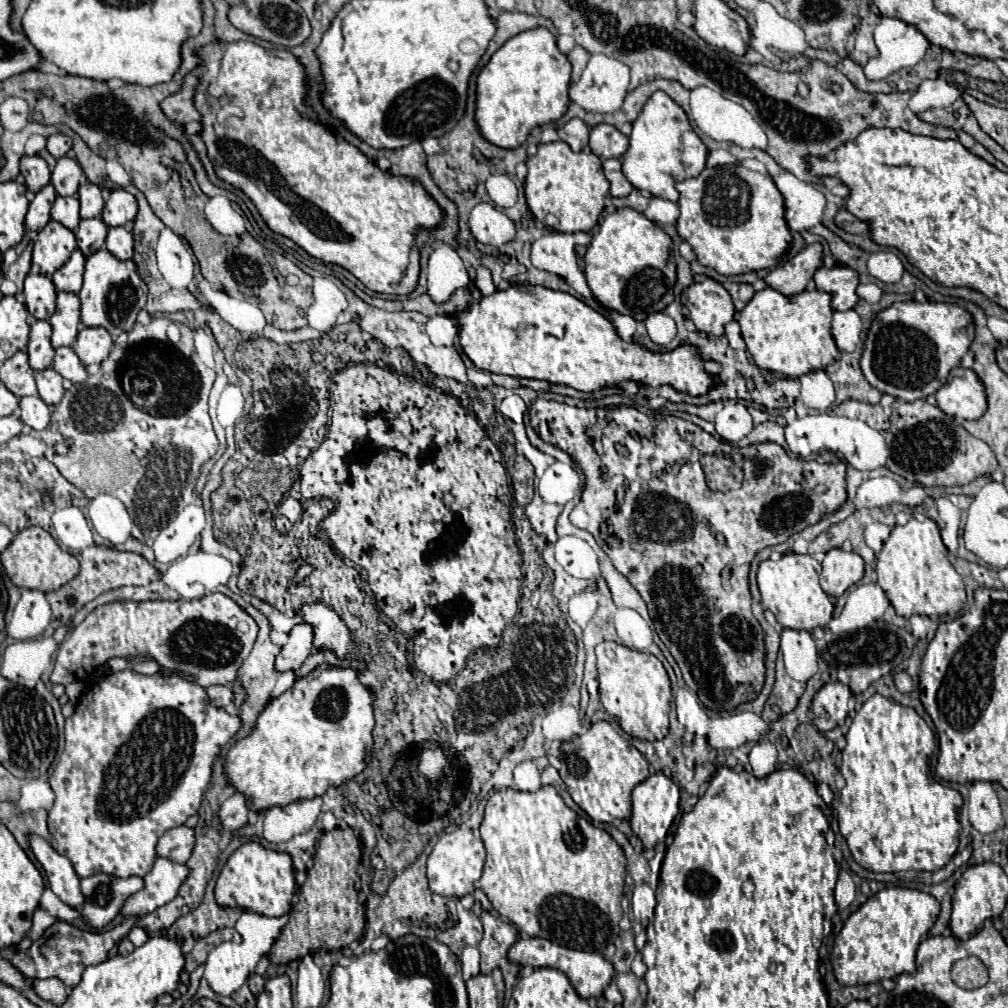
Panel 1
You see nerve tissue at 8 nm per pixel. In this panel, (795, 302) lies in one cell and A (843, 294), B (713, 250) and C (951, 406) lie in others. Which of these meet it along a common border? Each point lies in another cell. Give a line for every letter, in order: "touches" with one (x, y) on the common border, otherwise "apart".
A: touches (825, 292)
B: apart
C: apart

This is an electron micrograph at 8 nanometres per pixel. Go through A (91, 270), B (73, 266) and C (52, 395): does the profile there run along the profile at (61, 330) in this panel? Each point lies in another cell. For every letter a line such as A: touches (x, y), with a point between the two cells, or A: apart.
A: touches (79, 310)
B: touches (67, 291)
C: apart

